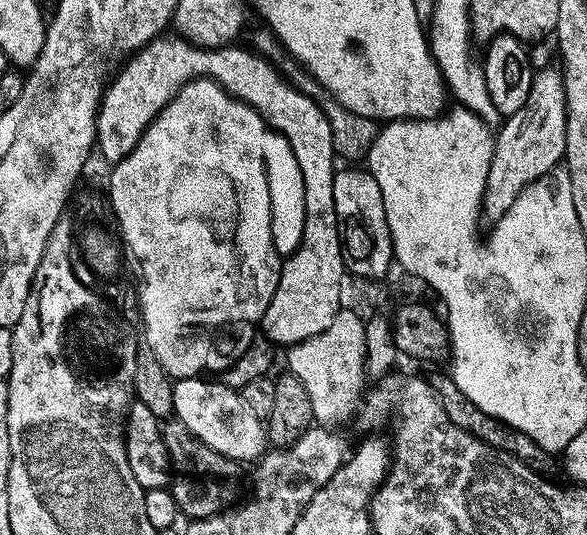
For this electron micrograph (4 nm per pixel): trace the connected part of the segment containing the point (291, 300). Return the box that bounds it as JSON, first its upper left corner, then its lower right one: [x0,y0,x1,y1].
[96,34,344,346]

